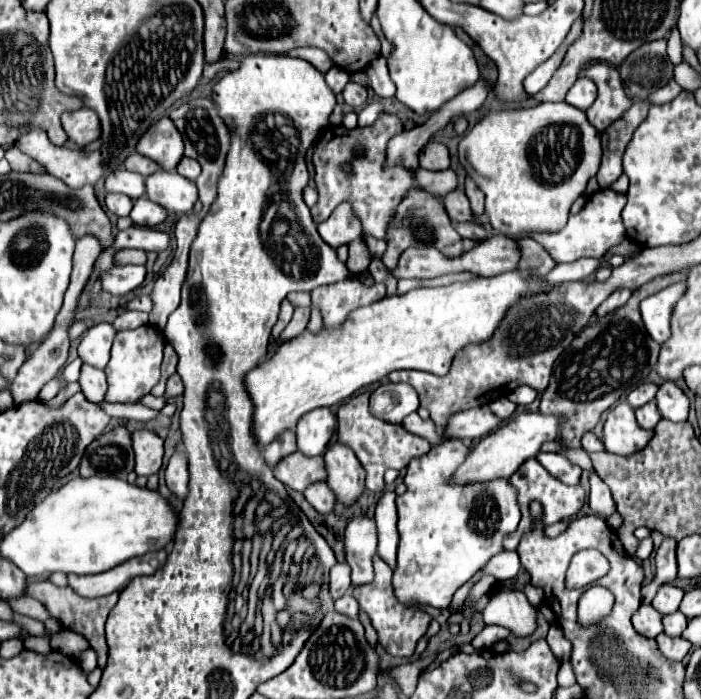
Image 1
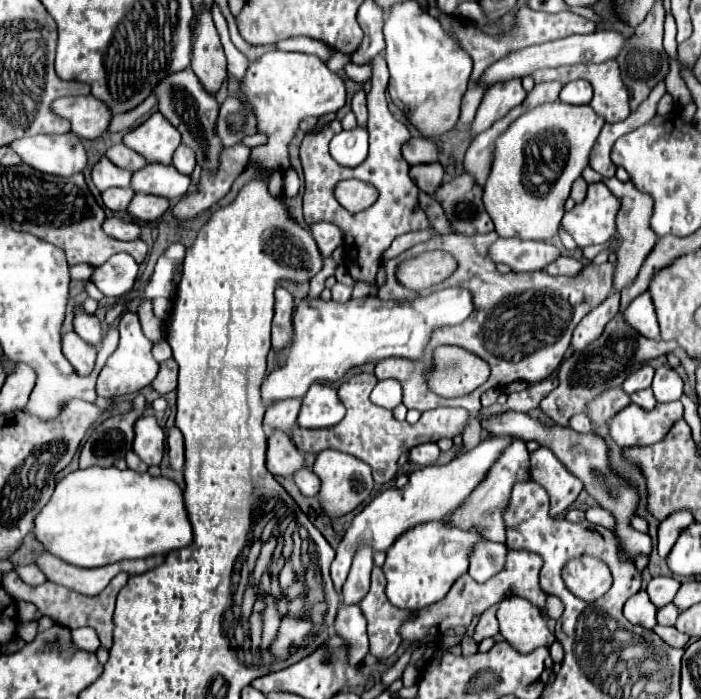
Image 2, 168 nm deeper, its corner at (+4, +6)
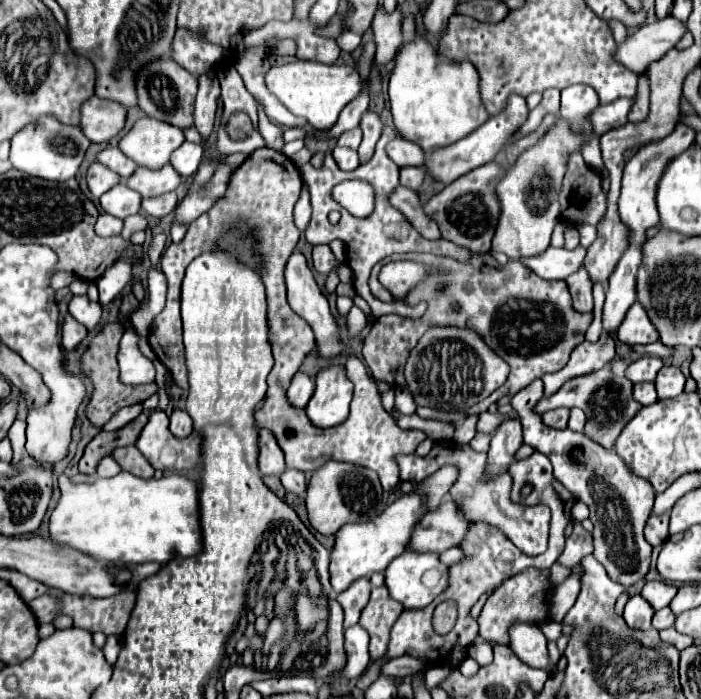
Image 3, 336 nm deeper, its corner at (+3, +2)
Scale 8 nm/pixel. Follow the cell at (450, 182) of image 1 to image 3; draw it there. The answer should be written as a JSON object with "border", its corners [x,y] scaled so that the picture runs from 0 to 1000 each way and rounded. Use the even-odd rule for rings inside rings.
{"border":[[[576,239],[571,242],[571,262],[582,270],[596,270],[605,256],[605,242],[602,239]]]}

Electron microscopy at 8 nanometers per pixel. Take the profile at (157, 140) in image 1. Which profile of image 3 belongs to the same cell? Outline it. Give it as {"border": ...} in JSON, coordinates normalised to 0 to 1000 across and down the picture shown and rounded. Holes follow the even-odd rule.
{"border":[[[203,167],[171,199],[171,216],[200,239],[231,242],[248,213],[262,205],[262,190],[234,173]]]}

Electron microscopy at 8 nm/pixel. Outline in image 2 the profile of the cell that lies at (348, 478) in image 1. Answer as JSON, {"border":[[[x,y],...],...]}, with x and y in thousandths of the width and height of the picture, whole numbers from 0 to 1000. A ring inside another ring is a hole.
{"border":[[[478,642],[458,645],[449,657],[447,674],[458,685],[458,702],[455,702],[458,725],[472,740],[486,740],[486,737],[504,731],[506,725],[512,725],[515,720],[521,720],[535,694],[532,682],[529,682],[529,668],[524,662],[518,662],[501,651],[492,651],[486,645],[478,645]]]}

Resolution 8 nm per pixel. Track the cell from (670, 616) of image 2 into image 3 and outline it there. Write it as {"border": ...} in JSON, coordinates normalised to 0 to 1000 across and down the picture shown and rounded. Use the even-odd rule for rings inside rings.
{"border":[[[947,868],[947,871],[942,871],[942,874],[933,877],[933,883],[930,883],[930,897],[939,900],[939,903],[953,900],[953,897],[961,894],[961,886],[964,886],[964,883],[961,883],[959,871],[956,871],[956,868]]]}

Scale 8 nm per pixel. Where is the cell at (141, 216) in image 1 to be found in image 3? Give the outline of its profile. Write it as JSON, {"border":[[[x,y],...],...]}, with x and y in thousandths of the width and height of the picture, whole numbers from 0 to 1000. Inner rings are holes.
{"border":[[[240,276],[240,279],[228,279],[223,285],[205,285],[203,288],[203,305],[205,308],[217,308],[217,310],[237,310],[251,299],[254,288],[251,288],[251,276]]]}

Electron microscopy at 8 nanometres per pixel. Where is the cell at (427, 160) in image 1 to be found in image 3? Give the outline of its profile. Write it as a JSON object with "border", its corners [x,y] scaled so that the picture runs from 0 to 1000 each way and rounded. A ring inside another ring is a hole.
{"border":[[[571,193],[565,199],[559,199],[559,205],[553,205],[551,219],[568,239],[582,239],[582,236],[599,239],[599,236],[605,236],[605,216],[599,210],[593,210],[593,205],[579,202]]]}

